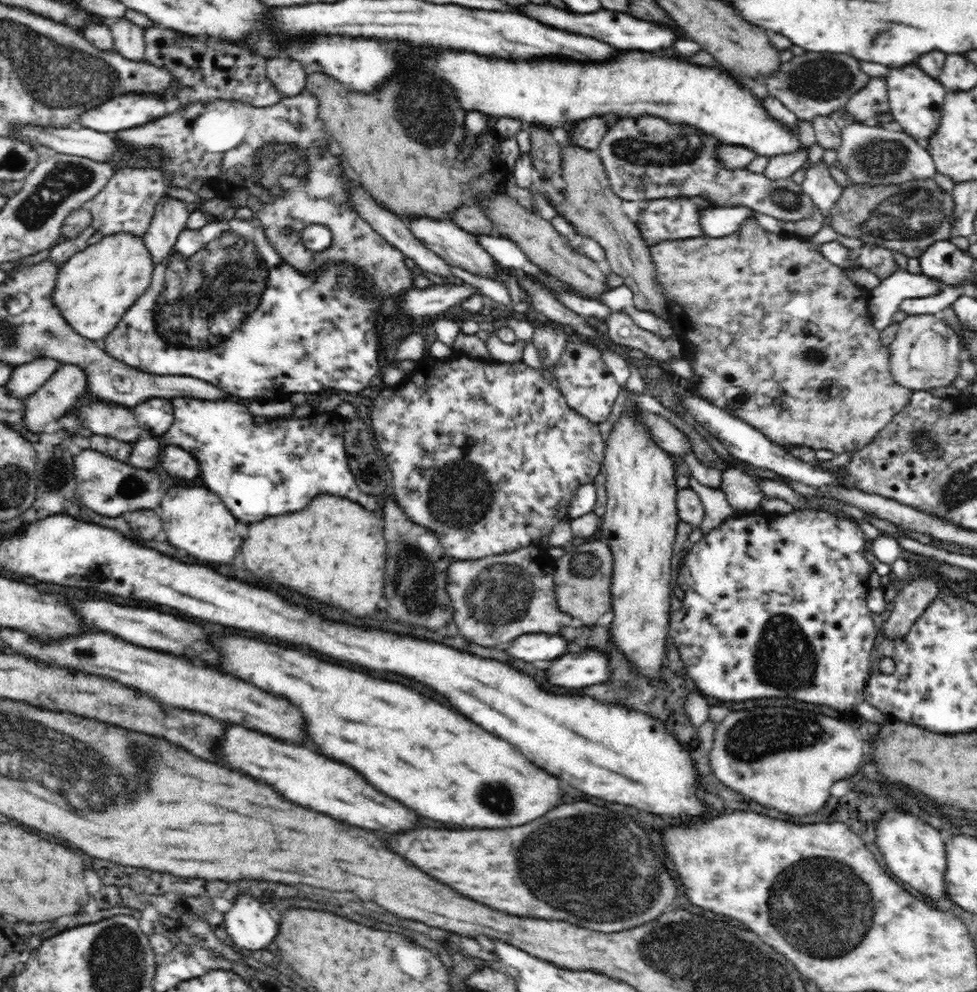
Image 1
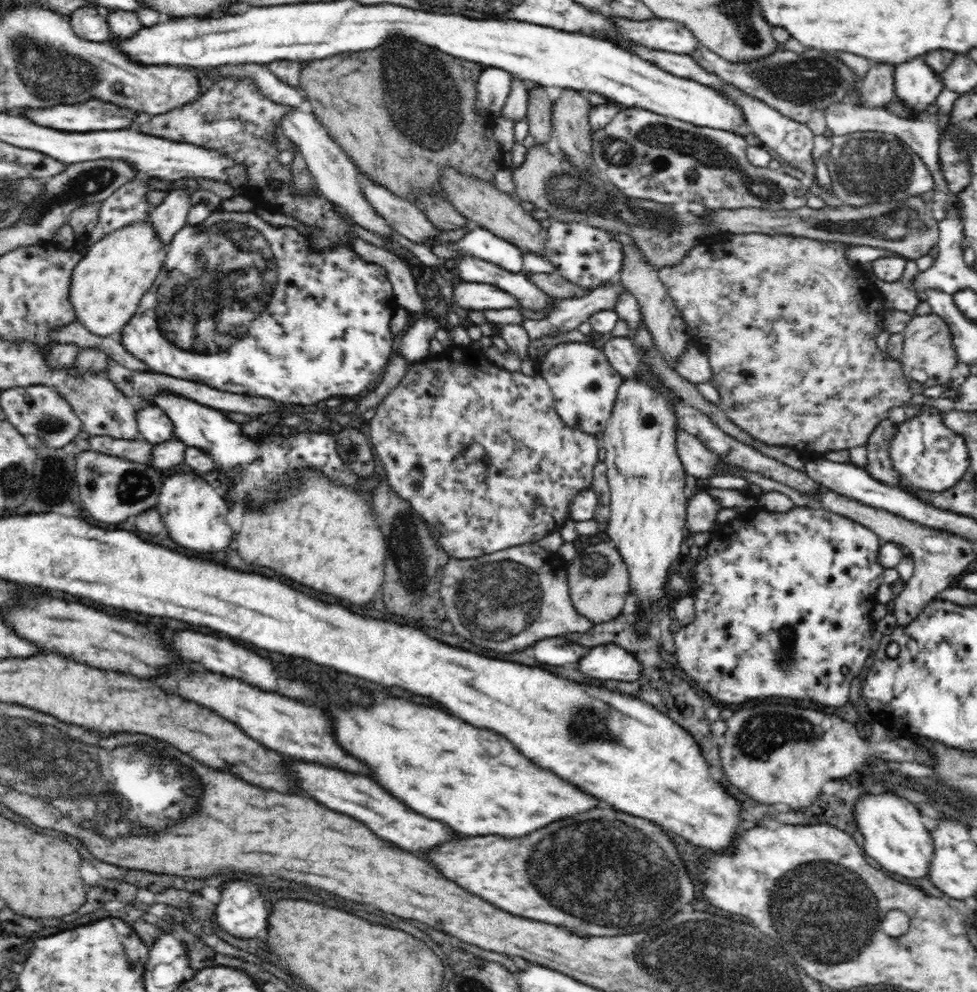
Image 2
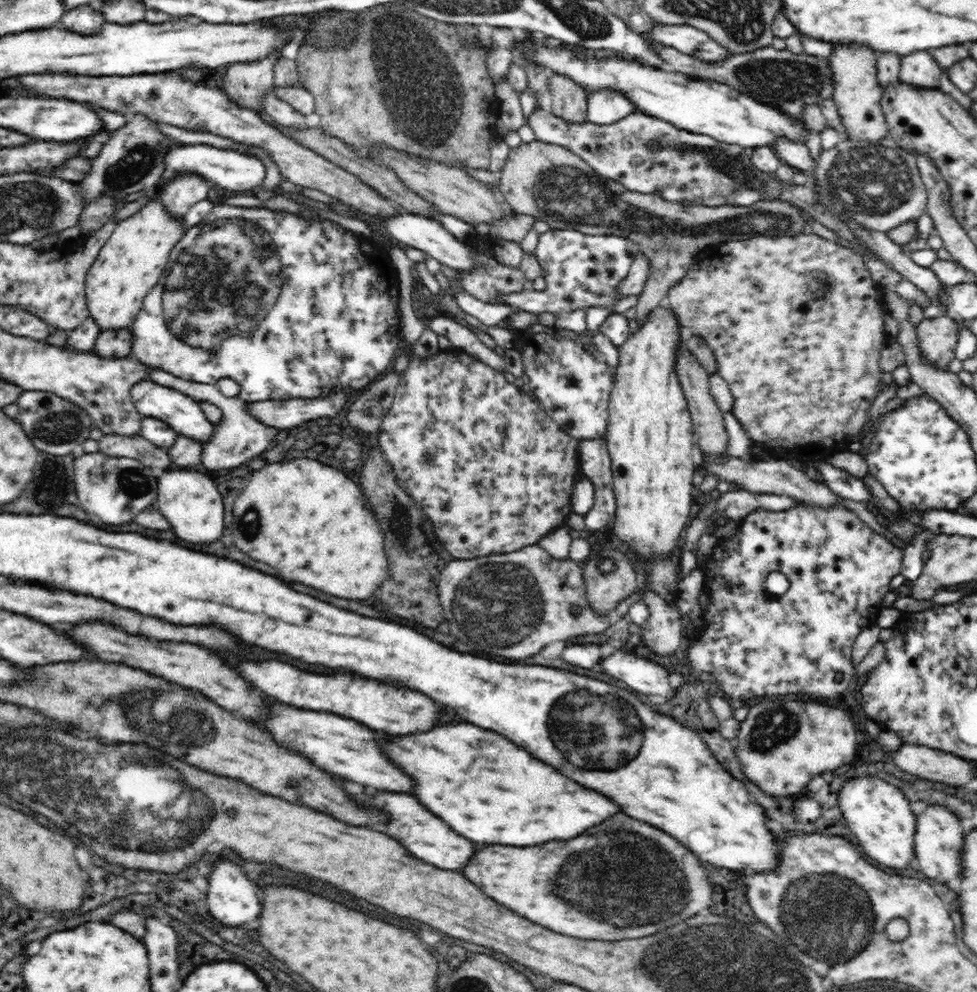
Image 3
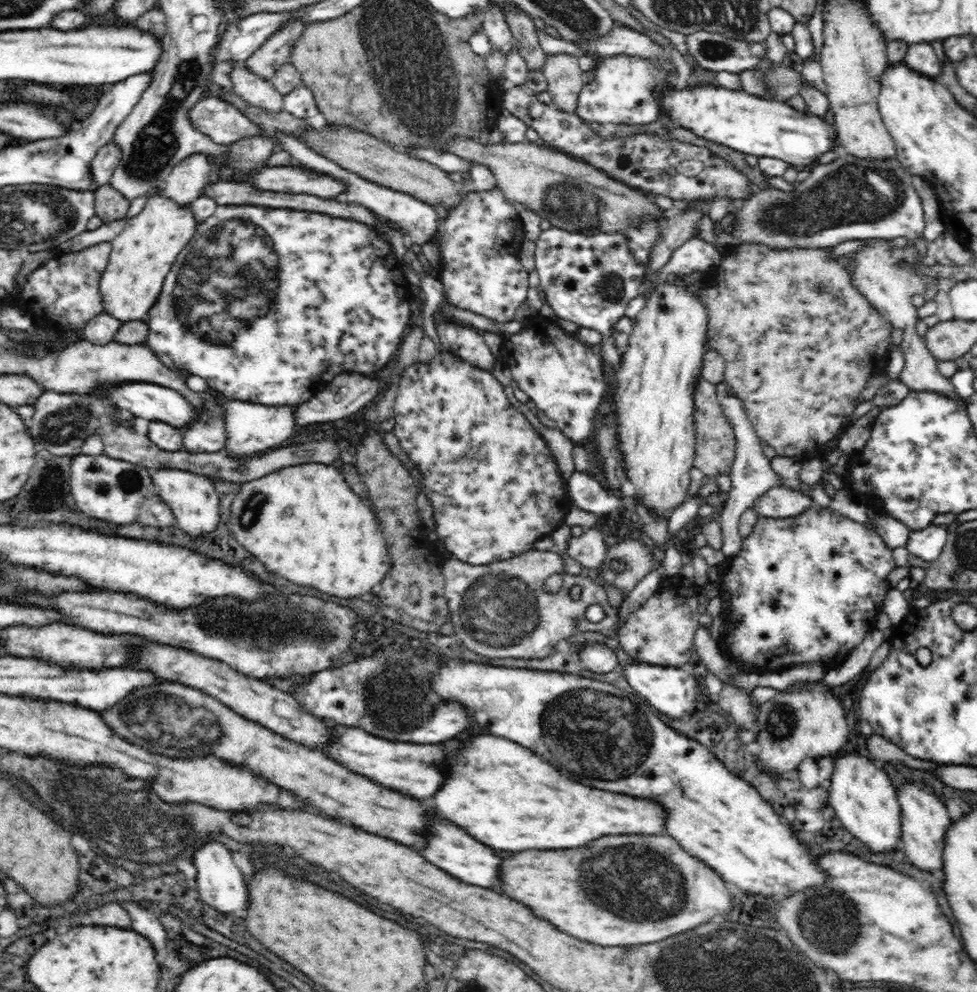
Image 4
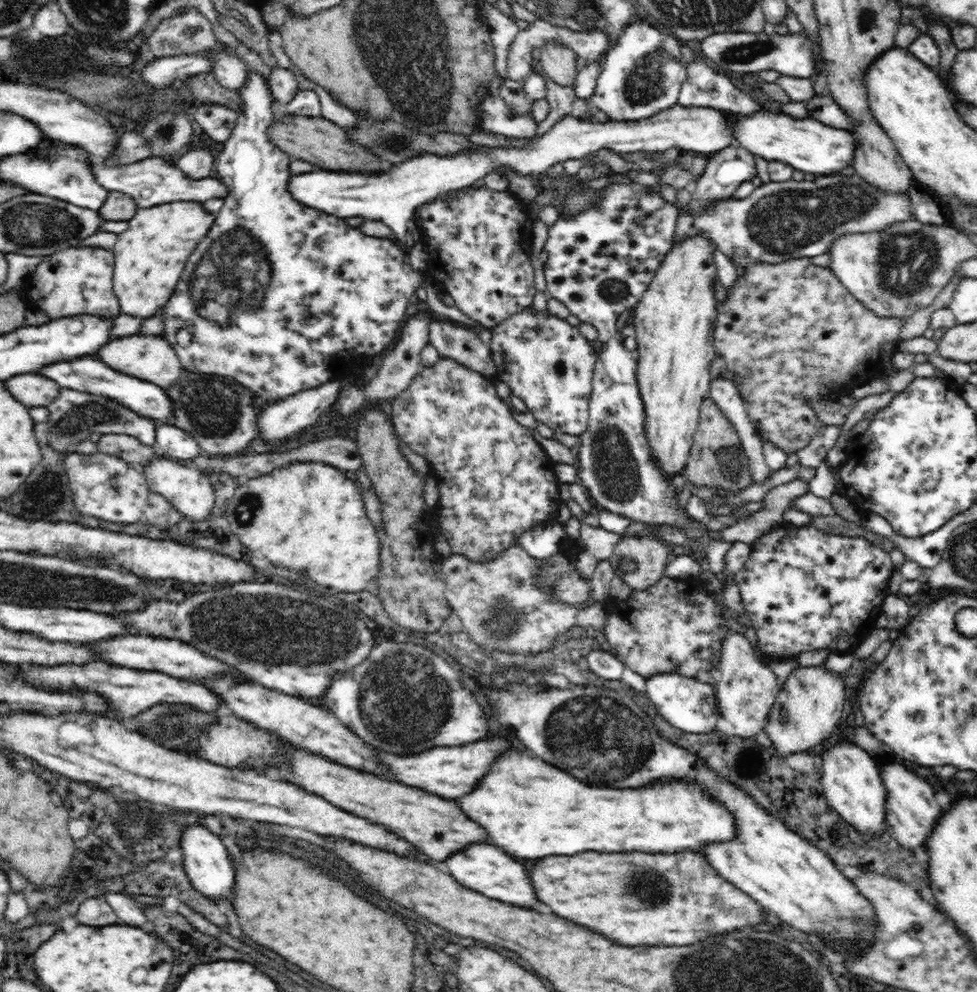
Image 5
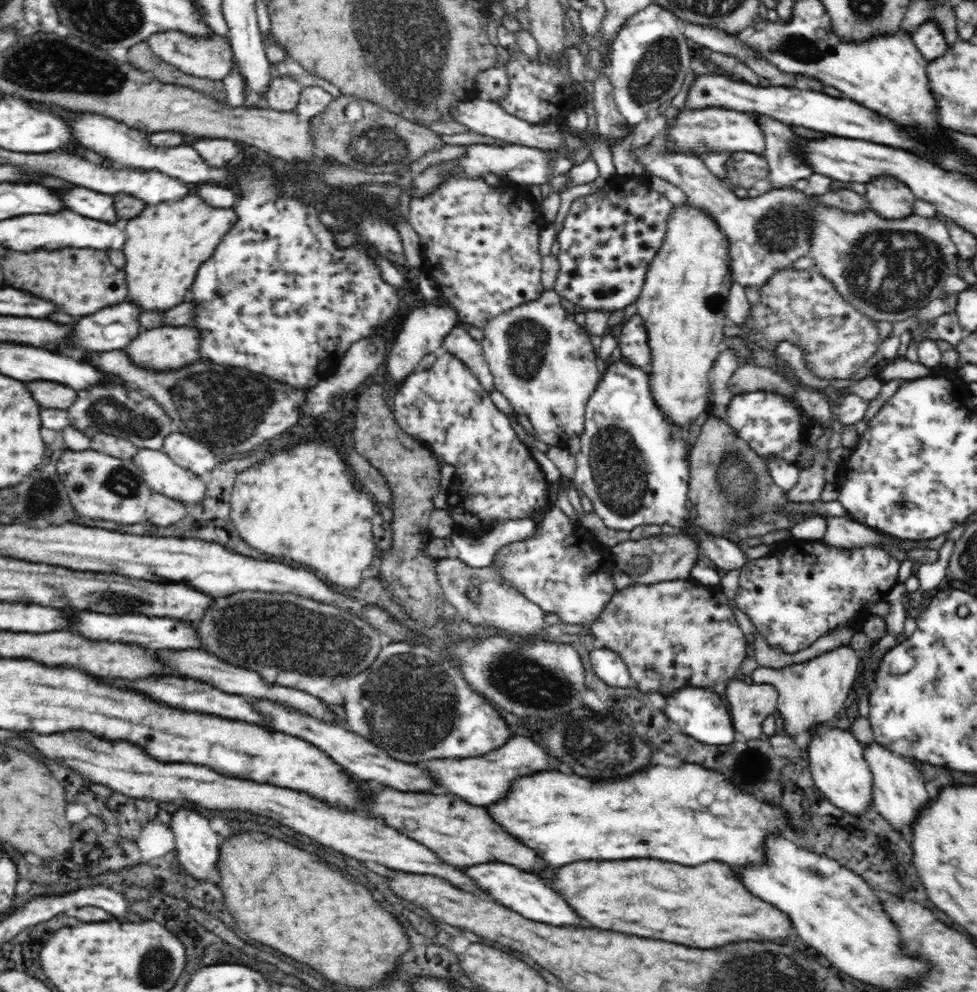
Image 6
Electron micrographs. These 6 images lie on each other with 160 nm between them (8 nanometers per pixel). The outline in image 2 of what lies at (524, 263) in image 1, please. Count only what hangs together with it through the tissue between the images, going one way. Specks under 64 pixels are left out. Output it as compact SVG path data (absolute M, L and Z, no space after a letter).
M480 226L472 227L459 241L435 245L431 251L448 261L456 255L470 255L493 262L513 273L522 271L523 252L511 242Z

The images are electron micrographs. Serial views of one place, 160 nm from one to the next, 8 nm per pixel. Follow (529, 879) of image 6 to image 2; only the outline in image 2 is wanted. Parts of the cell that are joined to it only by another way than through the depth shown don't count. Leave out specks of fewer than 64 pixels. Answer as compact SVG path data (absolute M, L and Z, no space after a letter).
M282 755L282 763L284 766L290 766L298 780L300 780L300 788L308 794L314 796L320 804L348 814L360 822L364 822L374 834L378 834L380 838L398 844L404 850L418 850L418 852L428 852L432 850L432 846L440 846L448 840L454 838L454 832L444 826L438 820L428 820L426 816L420 816L418 812L412 812L410 808L406 808L400 800L396 800L388 790L380 788L372 778L364 778L364 776L356 776L356 774L348 774L336 768L326 768L320 764L306 764L306 762L290 762L288 756Z

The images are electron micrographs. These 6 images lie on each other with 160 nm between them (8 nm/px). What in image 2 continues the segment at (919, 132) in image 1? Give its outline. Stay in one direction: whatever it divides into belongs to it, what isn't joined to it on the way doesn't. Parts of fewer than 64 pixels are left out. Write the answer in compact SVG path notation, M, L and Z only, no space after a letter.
M914 58L906 64L898 64L894 70L895 96L904 103L914 118L930 109L944 89L936 72L924 62L924 58Z

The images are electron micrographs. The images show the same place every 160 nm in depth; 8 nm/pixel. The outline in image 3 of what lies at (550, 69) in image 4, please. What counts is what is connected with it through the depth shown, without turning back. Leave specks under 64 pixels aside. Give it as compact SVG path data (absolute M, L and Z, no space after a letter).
M558 73L550 74L548 86L551 99L547 105L554 115L572 124L586 121L589 93L586 88Z

